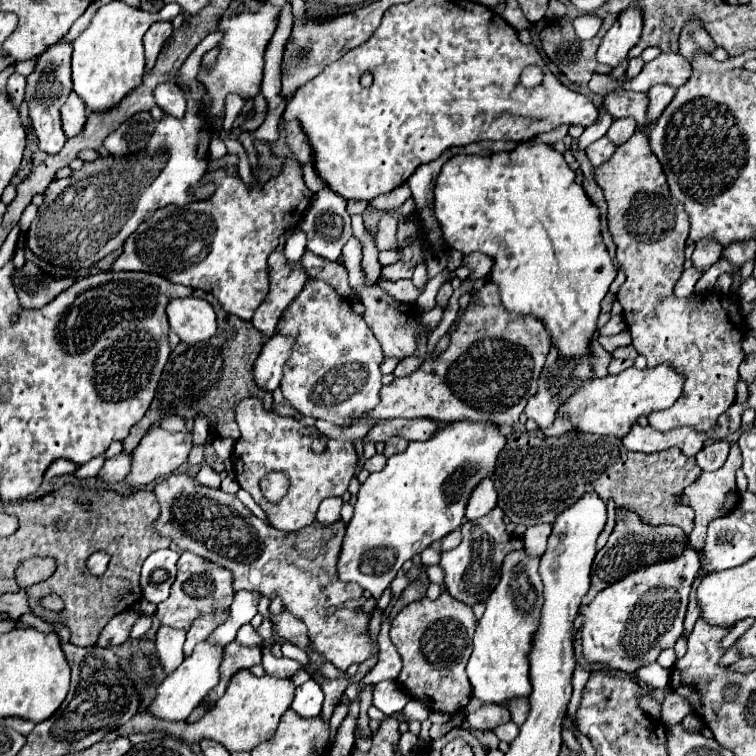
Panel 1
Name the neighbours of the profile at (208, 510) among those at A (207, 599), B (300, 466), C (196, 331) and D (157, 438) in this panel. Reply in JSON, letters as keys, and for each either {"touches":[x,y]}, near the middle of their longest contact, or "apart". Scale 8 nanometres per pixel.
{"A":{"touches":[216,564]},"B":{"touches":[291,531]},"C":"apart","D":{"touches":[167,474]}}

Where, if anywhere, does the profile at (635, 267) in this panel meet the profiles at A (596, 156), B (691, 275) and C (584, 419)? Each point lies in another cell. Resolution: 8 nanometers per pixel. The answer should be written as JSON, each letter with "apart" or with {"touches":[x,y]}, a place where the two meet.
{"A":{"touches":[607,160]},"B":{"touches":[674,287]},"C":{"touches":[682,387]}}

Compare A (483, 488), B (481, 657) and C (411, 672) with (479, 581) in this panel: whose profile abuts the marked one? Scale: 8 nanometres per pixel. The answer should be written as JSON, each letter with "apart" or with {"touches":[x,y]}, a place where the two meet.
{"A":{"touches":[481,516]},"B":{"touches":[500,572]},"C":{"touches":[456,598]}}

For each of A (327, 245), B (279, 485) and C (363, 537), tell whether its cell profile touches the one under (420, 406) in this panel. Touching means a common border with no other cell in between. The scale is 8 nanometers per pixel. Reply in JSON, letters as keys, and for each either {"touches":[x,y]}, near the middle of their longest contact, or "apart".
{"A":"apart","B":"apart","C":{"touches":[471,421]}}

